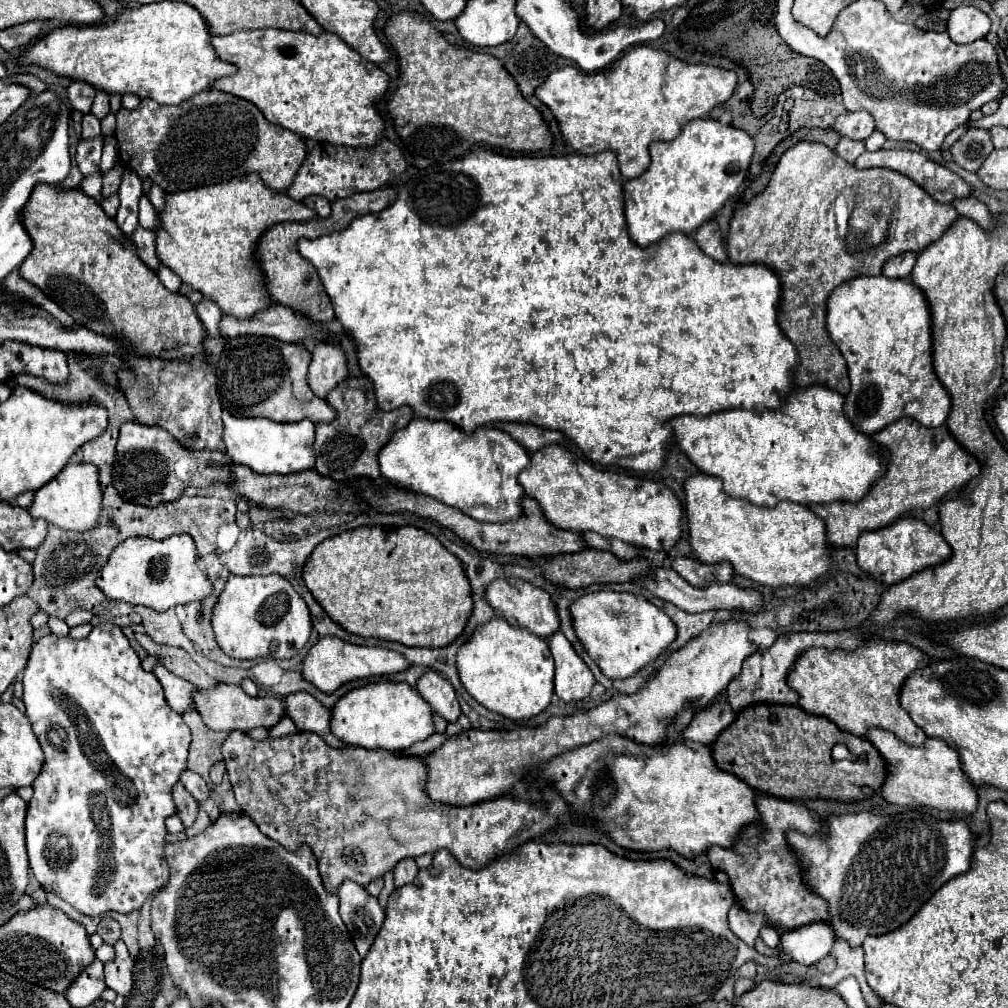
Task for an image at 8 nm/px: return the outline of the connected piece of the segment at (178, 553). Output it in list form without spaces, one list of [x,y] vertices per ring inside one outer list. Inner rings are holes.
[[[186,534],[170,536],[164,540],[154,538],[130,538],[118,544],[104,568],[98,572],[96,586],[114,600],[128,604],[142,604],[164,612],[172,606],[202,600],[212,592],[212,584],[198,566],[198,554],[194,540]]]

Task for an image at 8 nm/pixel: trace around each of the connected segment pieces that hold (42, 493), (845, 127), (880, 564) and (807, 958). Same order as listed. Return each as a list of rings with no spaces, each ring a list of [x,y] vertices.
[[[66,464],[58,476],[34,492],[34,504],[28,508],[32,518],[44,518],[48,524],[54,524],[64,530],[84,532],[98,522],[98,512],[102,508],[102,490],[98,484],[98,468],[92,464]]]
[[[852,112],[852,114],[842,114],[834,122],[834,130],[840,136],[852,138],[852,140],[866,140],[874,132],[874,120],[868,112]]]
[[[906,516],[898,518],[896,522],[884,528],[862,532],[856,546],[860,568],[884,584],[898,584],[904,578],[910,578],[912,574],[928,566],[942,564],[944,560],[950,558],[950,554],[952,554],[952,548],[948,546],[948,542],[940,532],[936,532],[924,520],[906,518]]]
[[[822,922],[806,924],[782,936],[786,954],[802,965],[812,965],[828,956],[835,941],[832,928]]]

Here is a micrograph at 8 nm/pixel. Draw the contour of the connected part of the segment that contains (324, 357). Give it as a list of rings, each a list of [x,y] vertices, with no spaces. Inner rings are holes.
[[[316,344],[312,348],[312,362],[308,368],[308,386],[310,390],[326,398],[326,394],[342,380],[348,378],[346,356],[338,346],[332,344]]]

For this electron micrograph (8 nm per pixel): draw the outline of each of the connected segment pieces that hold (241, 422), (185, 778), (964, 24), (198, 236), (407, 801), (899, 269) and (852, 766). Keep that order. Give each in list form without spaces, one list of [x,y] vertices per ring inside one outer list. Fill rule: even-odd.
[[[226,408],[222,410],[222,442],[224,452],[230,462],[248,466],[258,474],[292,474],[312,468],[314,464],[314,424],[310,420],[300,420],[296,424],[274,422],[268,418],[240,418],[232,416]]]
[[[186,770],[186,772],[182,774],[180,782],[186,784],[186,790],[188,790],[194,798],[198,798],[198,802],[204,802],[204,800],[210,798],[210,788],[208,788],[208,784],[206,784],[202,778],[194,776],[190,770]]]
[[[956,6],[950,10],[946,32],[954,44],[970,44],[984,38],[990,30],[990,18],[974,6]]]
[[[244,174],[232,178],[228,182],[210,184],[202,188],[192,188],[176,194],[166,194],[166,208],[158,214],[160,226],[154,230],[156,234],[156,256],[158,260],[176,272],[184,284],[190,284],[206,298],[220,304],[224,314],[232,314],[238,318],[252,316],[260,308],[270,304],[268,292],[264,288],[264,276],[260,272],[258,260],[254,256],[254,248],[258,238],[266,228],[278,222],[306,222],[316,216],[314,210],[304,206],[302,202],[290,200],[282,192],[274,192],[266,188],[258,174]]]
[[[232,730],[222,746],[222,754],[236,802],[240,804],[242,812],[254,820],[260,832],[290,852],[296,852],[300,846],[310,846],[318,860],[324,888],[330,894],[336,894],[344,880],[354,880],[360,886],[368,886],[374,878],[394,870],[400,860],[416,858],[428,852],[434,854],[440,848],[448,848],[462,866],[480,870],[498,856],[538,838],[540,834],[550,832],[564,816],[570,816],[566,802],[552,788],[544,790],[546,806],[516,798],[484,800],[464,808],[438,804],[432,802],[424,792],[426,764],[420,758],[396,756],[386,750],[366,750],[360,746],[336,750],[314,732],[298,732],[258,742],[246,732]]]
[[[898,254],[894,258],[888,258],[882,266],[882,274],[888,278],[910,278],[910,272],[914,268],[916,256],[914,254]]]
[[[750,704],[718,734],[710,750],[720,770],[736,774],[758,792],[788,800],[862,800],[874,796],[886,778],[886,764],[866,738],[842,732],[828,718],[808,714],[800,706]],[[838,742],[846,744],[854,754],[864,754],[864,758],[856,762],[834,762],[832,748]]]

